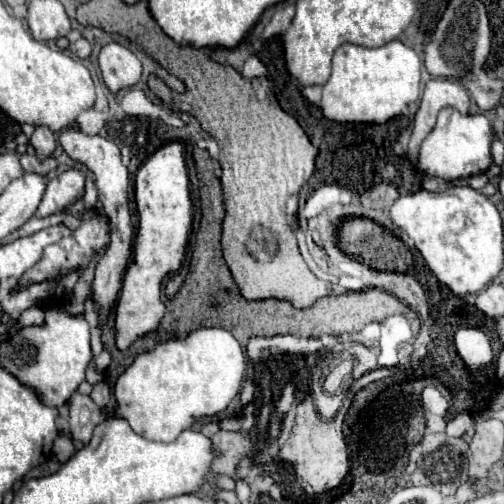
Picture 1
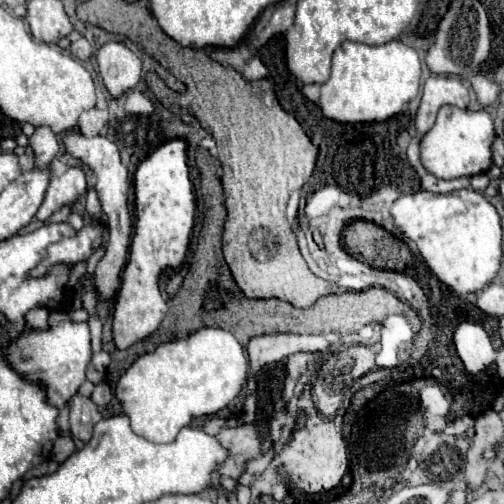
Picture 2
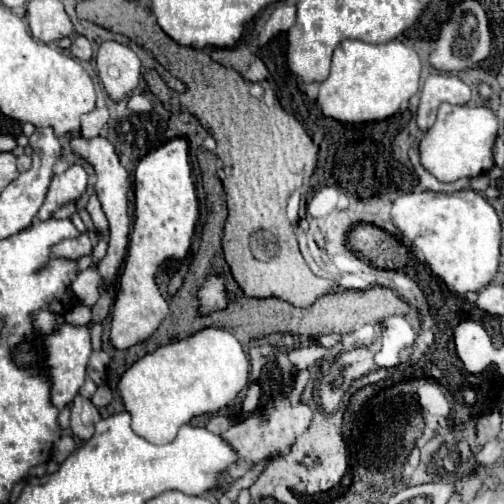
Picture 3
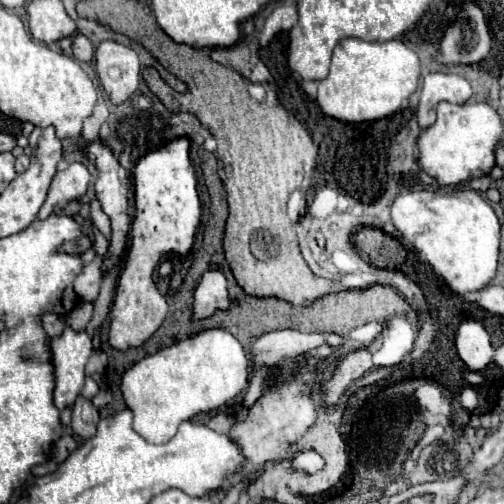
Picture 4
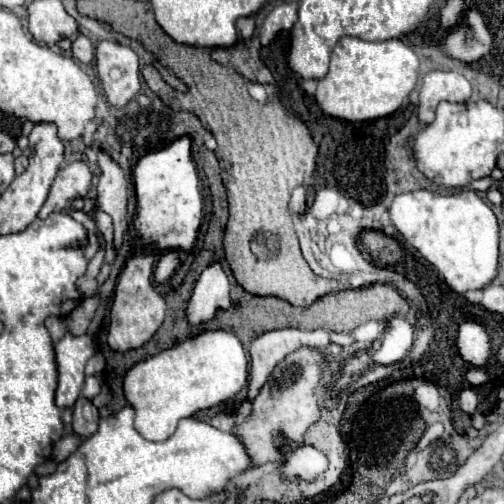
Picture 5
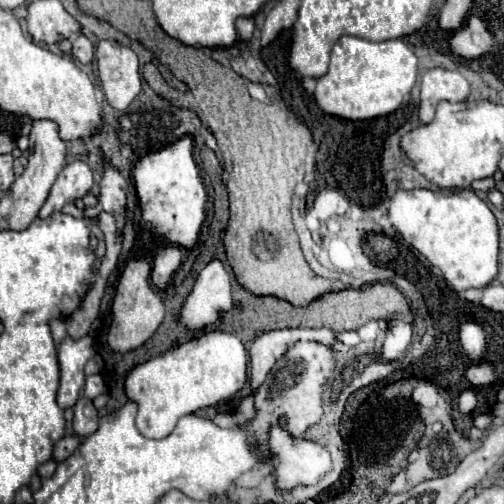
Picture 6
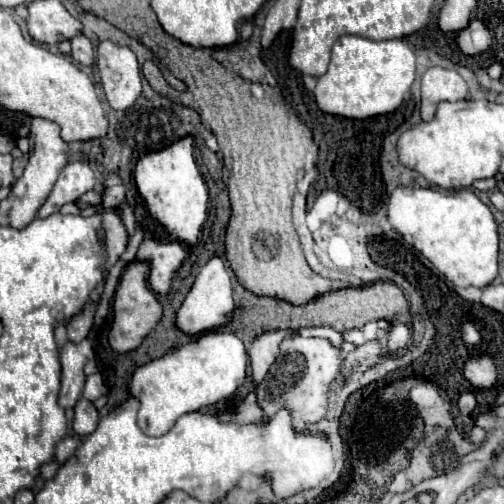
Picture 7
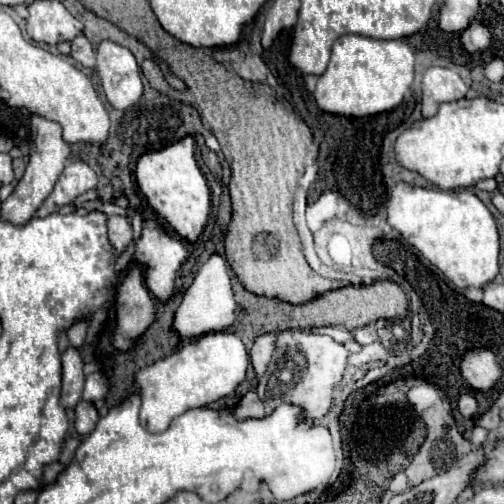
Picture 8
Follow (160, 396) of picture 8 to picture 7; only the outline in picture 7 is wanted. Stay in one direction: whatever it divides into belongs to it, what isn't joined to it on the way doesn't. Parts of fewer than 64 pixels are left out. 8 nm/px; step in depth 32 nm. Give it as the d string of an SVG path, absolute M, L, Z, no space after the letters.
M206 332L198 340L140 366L130 382L130 392L140 400L138 426L148 436L166 434L172 424L186 412L200 410L230 398L246 378L248 354L238 336L232 332Z

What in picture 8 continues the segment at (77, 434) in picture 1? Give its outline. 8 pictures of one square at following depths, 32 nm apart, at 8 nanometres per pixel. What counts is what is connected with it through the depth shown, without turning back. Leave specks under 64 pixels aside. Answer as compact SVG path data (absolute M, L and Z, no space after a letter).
M80 402L76 406L76 422L74 422L74 428L78 434L90 434L92 428L96 426L98 422L98 412L94 408L94 404L90 402Z

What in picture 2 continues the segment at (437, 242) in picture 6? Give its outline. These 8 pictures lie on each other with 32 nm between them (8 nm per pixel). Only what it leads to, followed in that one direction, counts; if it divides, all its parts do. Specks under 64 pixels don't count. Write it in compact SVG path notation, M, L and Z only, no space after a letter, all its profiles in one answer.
M464 188L450 194L406 194L392 204L392 218L402 234L418 246L438 280L458 296L478 292L496 278L502 260L502 226L496 208L482 193Z

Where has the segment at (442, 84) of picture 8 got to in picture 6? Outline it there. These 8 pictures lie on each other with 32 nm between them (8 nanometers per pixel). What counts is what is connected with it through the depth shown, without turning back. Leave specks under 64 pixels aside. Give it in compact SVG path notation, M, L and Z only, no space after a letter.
M432 68L422 76L422 90L420 90L420 122L428 124L434 118L436 104L442 100L448 102L462 102L470 94L468 80L444 68Z

